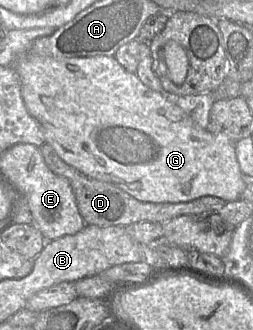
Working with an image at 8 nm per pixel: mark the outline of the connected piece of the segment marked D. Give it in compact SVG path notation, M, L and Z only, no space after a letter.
M44 143L40 151L48 168L55 174L67 178L74 192L79 213L86 224L99 227L128 226L136 222L149 221L165 223L181 215L212 214L222 208L227 201L216 196L202 196L200 198L180 203L153 203L137 200L121 188L101 180L91 178L75 167L63 161L53 147Z

